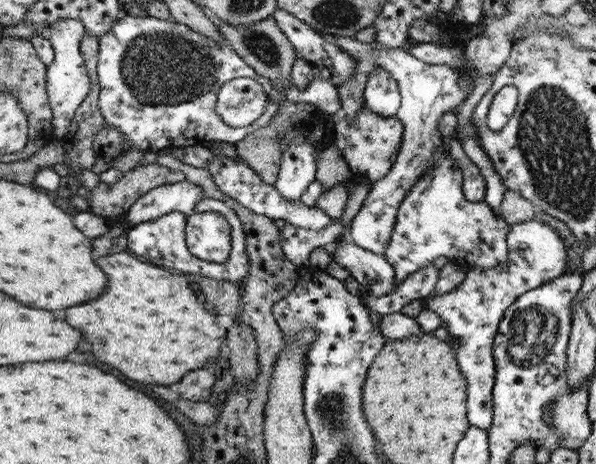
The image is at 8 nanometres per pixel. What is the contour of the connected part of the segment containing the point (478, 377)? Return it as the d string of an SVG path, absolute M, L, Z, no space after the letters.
M534 218L519 224L513 224L508 240L510 248L509 261L505 261L493 269L480 269L477 267L467 269L463 282L457 288L454 288L454 291L442 295L433 295L427 302L427 309L437 313L441 317L442 326L449 331L450 336L454 336L458 340L451 345L455 350L462 374L469 382L468 411L470 423L483 430L489 430L494 420L493 390L494 381L497 380L494 338L498 336L498 326L502 323L506 311L517 302L523 293L539 288L546 282L565 274L565 270L567 270L567 252L565 252L561 237L553 232L553 228L549 228L549 224L545 226L543 220Z

